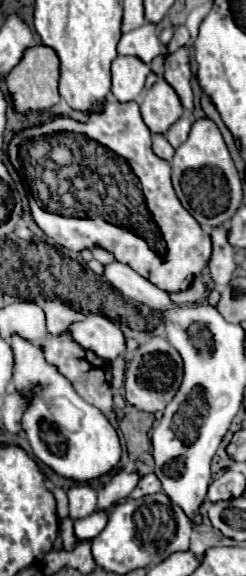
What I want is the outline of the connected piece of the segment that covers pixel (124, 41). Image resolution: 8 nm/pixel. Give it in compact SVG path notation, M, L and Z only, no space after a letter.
M145 23L143 27L137 27L135 31L123 33L117 45L119 55L135 55L143 59L145 63L151 63L153 57L161 53L161 45L157 39L157 25Z

